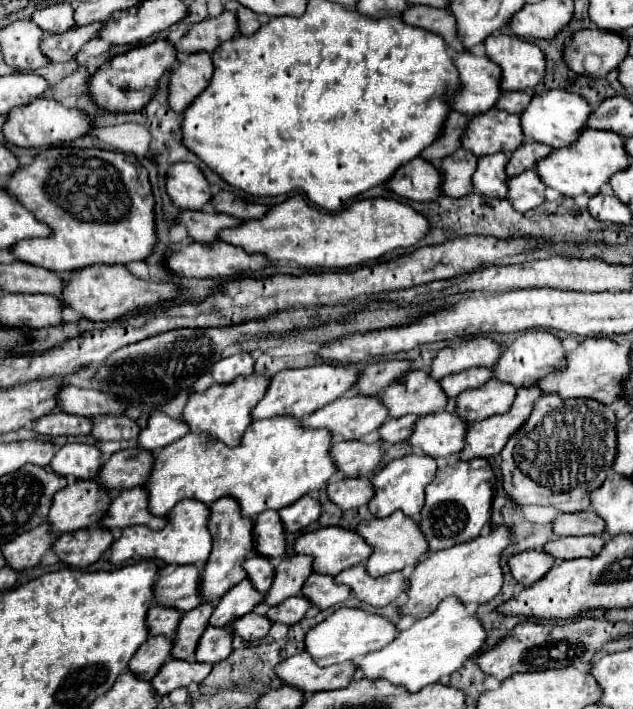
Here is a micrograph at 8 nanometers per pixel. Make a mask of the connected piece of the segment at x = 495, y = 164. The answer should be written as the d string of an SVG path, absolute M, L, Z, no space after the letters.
M495 153L495 155L485 155L479 157L477 171L473 173L473 189L485 197L497 197L505 199L507 197L507 175L503 173L507 163L505 153Z

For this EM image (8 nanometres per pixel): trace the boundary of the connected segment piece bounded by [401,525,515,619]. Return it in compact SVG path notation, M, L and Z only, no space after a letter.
M497 525L485 537L475 537L467 543L455 545L451 549L443 549L437 553L429 553L411 575L411 587L407 591L409 601L401 607L403 615L427 617L445 597L459 597L463 603L487 603L491 601L503 587L503 571L499 567L503 551L515 543L515 535L509 525Z

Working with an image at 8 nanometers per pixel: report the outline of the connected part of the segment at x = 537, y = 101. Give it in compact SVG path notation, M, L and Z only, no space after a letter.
M549 89L539 95L533 95L531 103L523 109L523 113L519 117L521 117L523 135L527 139L533 139L537 143L557 149L557 147L571 145L577 139L577 133L585 127L589 113L591 113L591 107L583 97L563 91L563 89Z

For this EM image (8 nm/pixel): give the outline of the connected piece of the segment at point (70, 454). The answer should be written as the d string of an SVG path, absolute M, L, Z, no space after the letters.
M69 443L69 445L63 445L55 453L49 467L63 477L91 481L91 479L97 479L101 465L103 465L103 459L101 459L101 451L97 445Z

